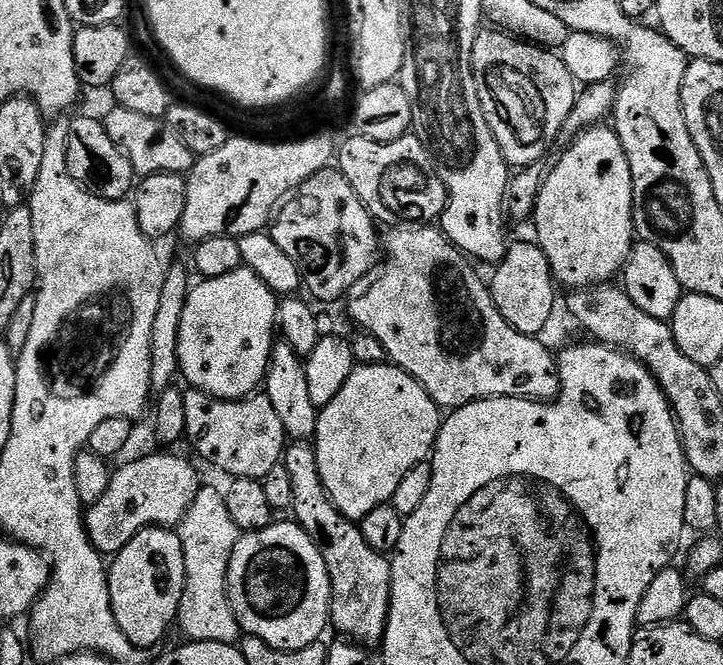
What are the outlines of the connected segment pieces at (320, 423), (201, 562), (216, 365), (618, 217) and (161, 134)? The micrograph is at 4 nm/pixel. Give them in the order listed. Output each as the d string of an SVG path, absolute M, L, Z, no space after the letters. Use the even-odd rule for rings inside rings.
M391 362L356 366L337 396L319 409L316 417L314 447L318 474L332 505L347 520L359 522L370 514L370 510L378 510L378 506L389 503L394 490L398 490L398 482L406 478L406 470L414 470L414 466L425 463L431 457L441 423L442 409L409 372L402 371Z
M202 486L190 502L176 533L183 546L186 561L186 586L183 587L182 602L179 603L177 625L189 641L214 641L236 644L242 636L240 623L228 594L230 556L242 535L240 527L230 518L226 510L224 492L221 489Z
M243 266L230 274L222 274L222 278L201 279L199 283L200 285L197 288L195 285L189 291L188 297L186 298L186 310L182 310L182 326L178 326L178 362L180 363L180 376L183 379L188 379L189 381L187 383L191 387L198 389L199 392L210 394L219 400L242 400L246 396L253 395L263 385L264 378L268 374L268 362L270 360L270 354L272 353L272 345L274 343L274 337L278 332L276 322L278 297L276 293L269 290L266 282L262 282L262 278L258 278L258 274L254 274Z
M597 126L581 132L563 149L560 161L545 175L536 199L535 243L546 254L550 270L557 285L565 289L595 288L619 277L632 252L636 223L632 221L632 175L628 156L622 150L622 142L608 126Z
M112 106L102 116L106 134L114 141L114 146L130 158L130 166L137 177L153 176L154 174L187 174L192 171L194 157L190 146L182 142L176 131L168 127L161 118L150 118L146 114L137 114L135 110L126 110Z

